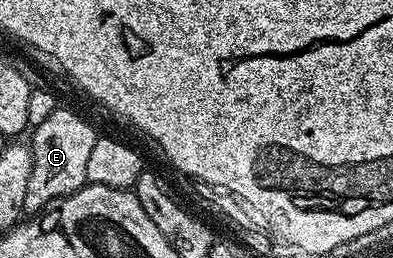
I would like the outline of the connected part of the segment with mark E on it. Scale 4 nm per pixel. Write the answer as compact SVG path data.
M58 107L40 125L31 130L32 170L30 183L26 186L25 210L36 215L45 207L61 197L69 197L83 185L89 184L86 179L86 162L90 159L90 147L94 147L98 133L84 117L79 117L72 109Z

